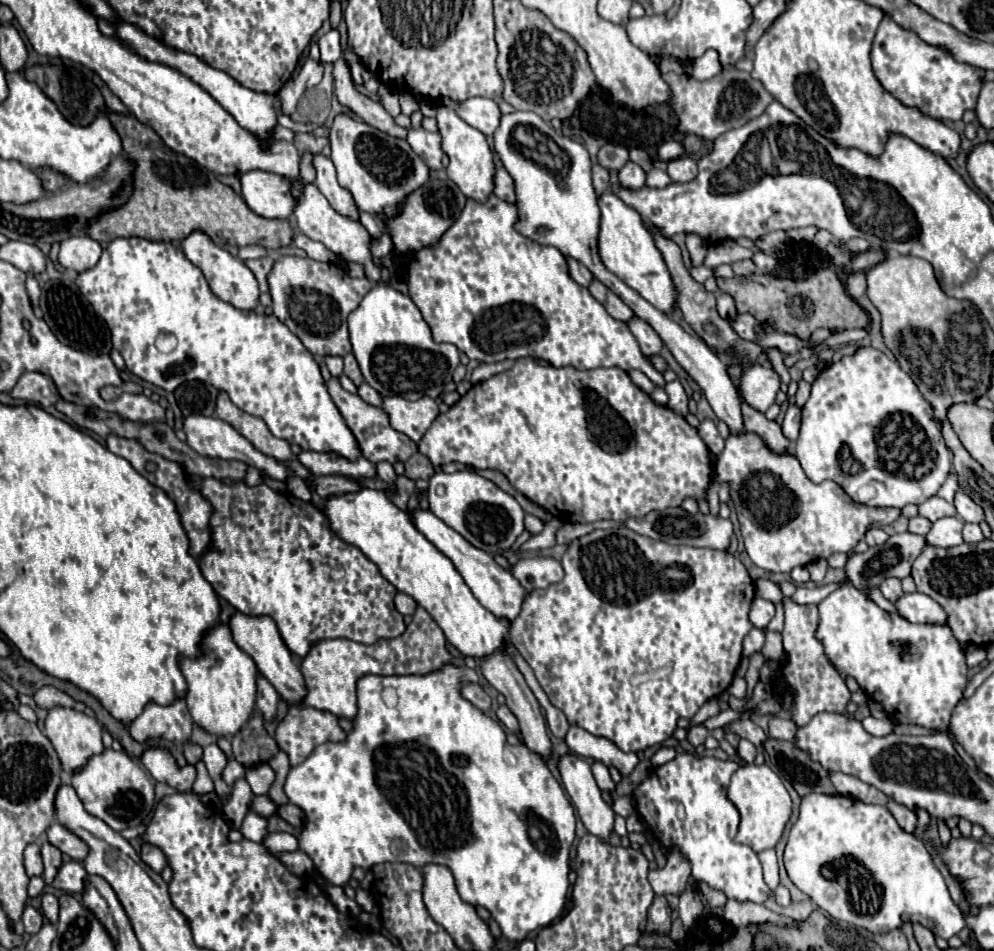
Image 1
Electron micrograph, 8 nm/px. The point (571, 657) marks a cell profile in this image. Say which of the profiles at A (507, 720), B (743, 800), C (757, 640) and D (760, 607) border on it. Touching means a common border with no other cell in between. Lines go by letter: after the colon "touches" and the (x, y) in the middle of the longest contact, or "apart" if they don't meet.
A: apart
B: apart
C: touches (742, 640)
D: touches (748, 613)

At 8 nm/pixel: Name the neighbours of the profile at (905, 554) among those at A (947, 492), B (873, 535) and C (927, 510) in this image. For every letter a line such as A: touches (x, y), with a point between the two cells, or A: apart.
A: apart
B: touches (880, 544)
C: apart

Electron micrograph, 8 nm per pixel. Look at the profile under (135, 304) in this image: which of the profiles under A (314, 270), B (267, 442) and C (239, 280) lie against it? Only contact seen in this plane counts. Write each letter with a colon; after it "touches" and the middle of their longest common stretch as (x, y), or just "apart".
A: touches (295, 335)
B: touches (257, 417)
C: touches (209, 284)

